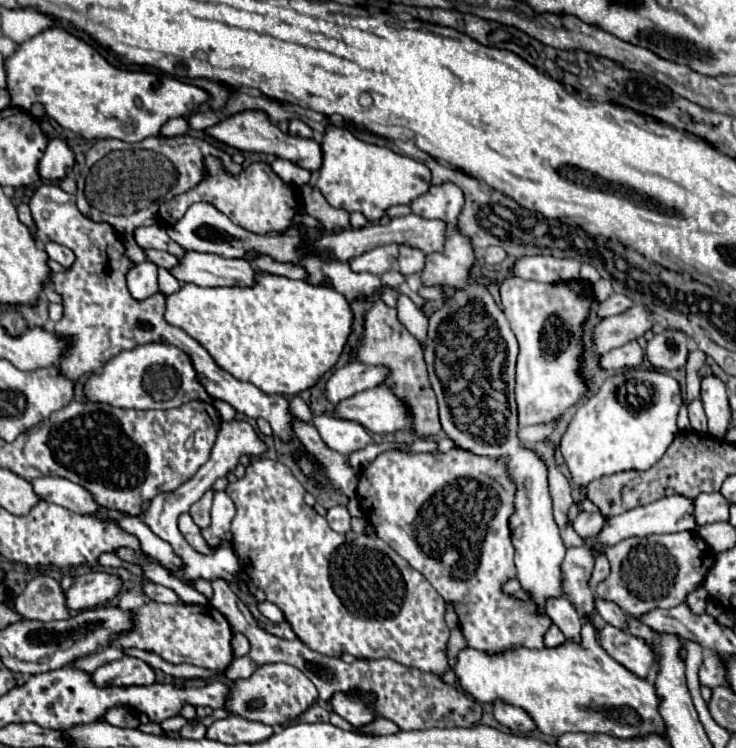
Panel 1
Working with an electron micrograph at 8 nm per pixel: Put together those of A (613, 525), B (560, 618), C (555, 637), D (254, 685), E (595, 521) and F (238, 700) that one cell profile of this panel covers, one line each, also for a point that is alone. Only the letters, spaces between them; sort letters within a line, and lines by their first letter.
A
B
C
D F
E

